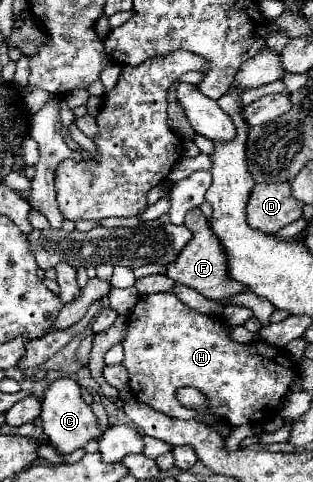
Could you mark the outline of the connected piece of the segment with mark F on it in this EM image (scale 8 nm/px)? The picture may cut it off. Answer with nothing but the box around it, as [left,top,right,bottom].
[166,207,244,303]

